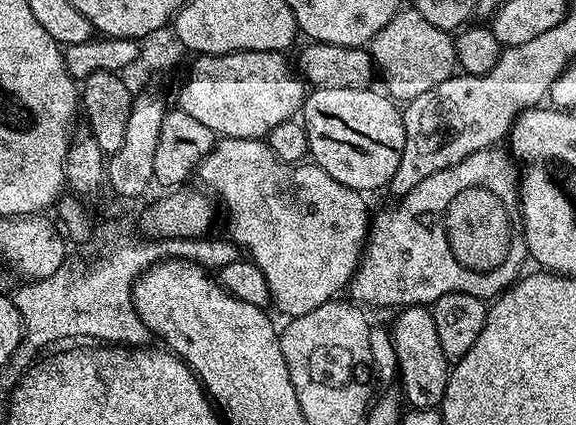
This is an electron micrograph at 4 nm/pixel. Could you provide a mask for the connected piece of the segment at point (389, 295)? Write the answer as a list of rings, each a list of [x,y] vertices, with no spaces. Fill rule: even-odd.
[[[505,149],[478,150],[472,156],[460,160],[460,164],[456,164],[452,168],[444,168],[444,172],[436,172],[436,176],[428,176],[428,180],[420,180],[420,184],[416,184],[416,188],[412,188],[412,192],[401,195],[399,202],[402,203],[395,210],[382,210],[379,214],[377,211],[373,215],[370,223],[370,233],[366,235],[366,249],[362,251],[362,258],[358,262],[358,270],[348,287],[349,297],[355,303],[366,308],[371,308],[370,306],[394,306],[393,308],[429,307],[436,300],[440,300],[440,296],[448,296],[452,292],[464,292],[468,296],[493,300],[502,291],[510,289],[519,275],[523,273],[522,265],[528,262],[528,255],[526,253],[526,238],[522,235],[520,170],[515,159]]]

